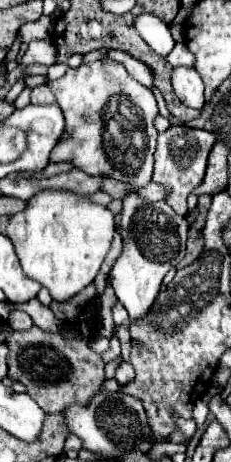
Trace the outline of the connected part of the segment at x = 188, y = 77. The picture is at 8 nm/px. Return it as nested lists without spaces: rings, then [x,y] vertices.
[[[176,67],[172,75],[172,87],[176,97],[192,109],[204,107],[204,81],[196,69],[190,67]]]

